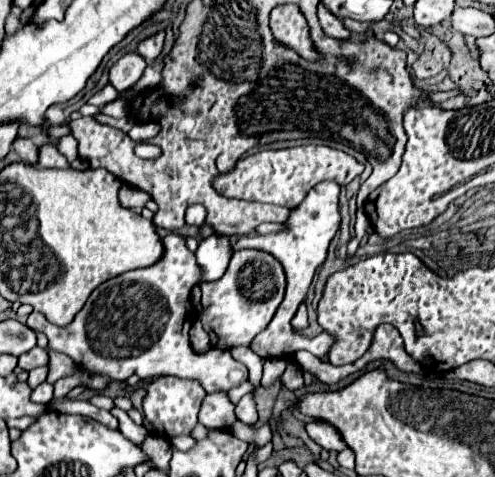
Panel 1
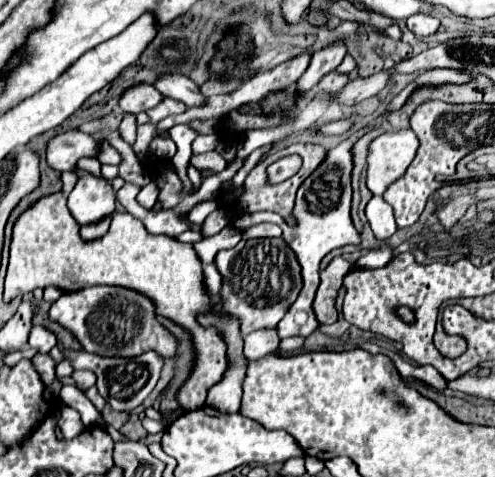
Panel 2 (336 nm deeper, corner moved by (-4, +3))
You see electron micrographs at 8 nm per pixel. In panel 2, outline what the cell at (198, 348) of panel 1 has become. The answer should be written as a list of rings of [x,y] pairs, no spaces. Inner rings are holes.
[[[75,370],[71,378],[75,380],[75,386],[77,386],[79,390],[83,390],[83,392],[85,392],[87,388],[95,386],[95,382],[97,382],[97,376],[95,376],[93,372],[89,372],[89,370]]]

